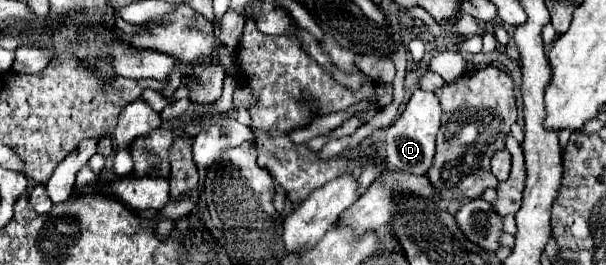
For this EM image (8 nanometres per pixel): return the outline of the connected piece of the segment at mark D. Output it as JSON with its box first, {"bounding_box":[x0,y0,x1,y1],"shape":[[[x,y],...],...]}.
{"bounding_box":[386,90,442,176],"shape":[[[416,90],[410,102],[406,104],[402,116],[386,132],[386,168],[390,168],[392,172],[408,172],[416,176],[426,174],[434,158],[434,148],[436,148],[434,140],[440,128],[440,114],[442,108],[436,94]]]}

